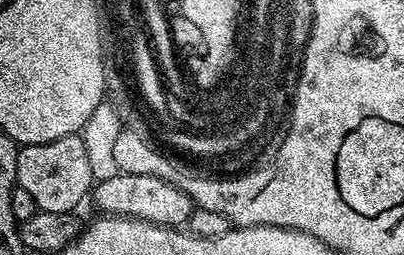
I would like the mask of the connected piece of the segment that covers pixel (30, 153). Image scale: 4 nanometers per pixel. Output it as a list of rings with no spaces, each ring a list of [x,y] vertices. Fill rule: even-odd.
[[[71,134],[70,136],[62,136],[58,140],[50,140],[46,144],[20,146],[16,152],[16,184],[26,188],[26,192],[30,192],[37,210],[73,213],[77,209],[75,206],[87,194],[89,197],[94,186],[94,179],[90,172],[90,156],[86,156],[86,144],[83,137],[80,134]]]

